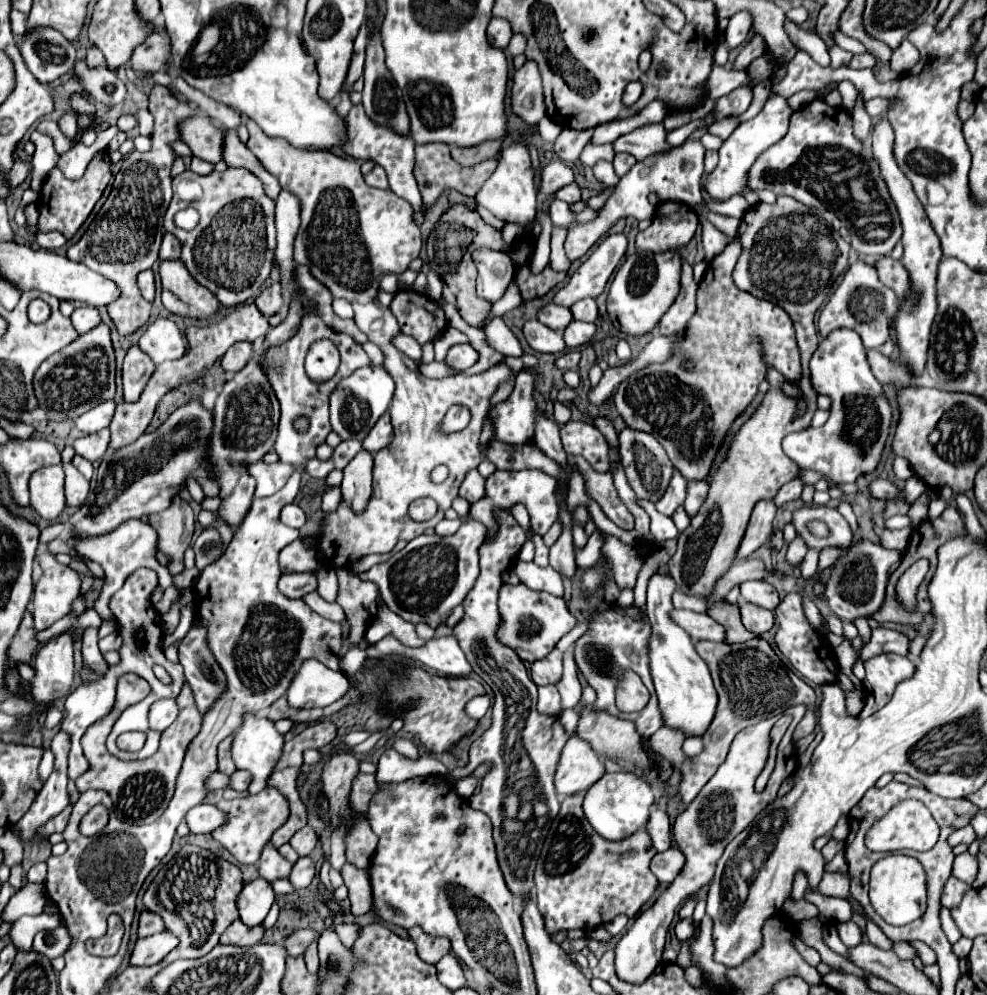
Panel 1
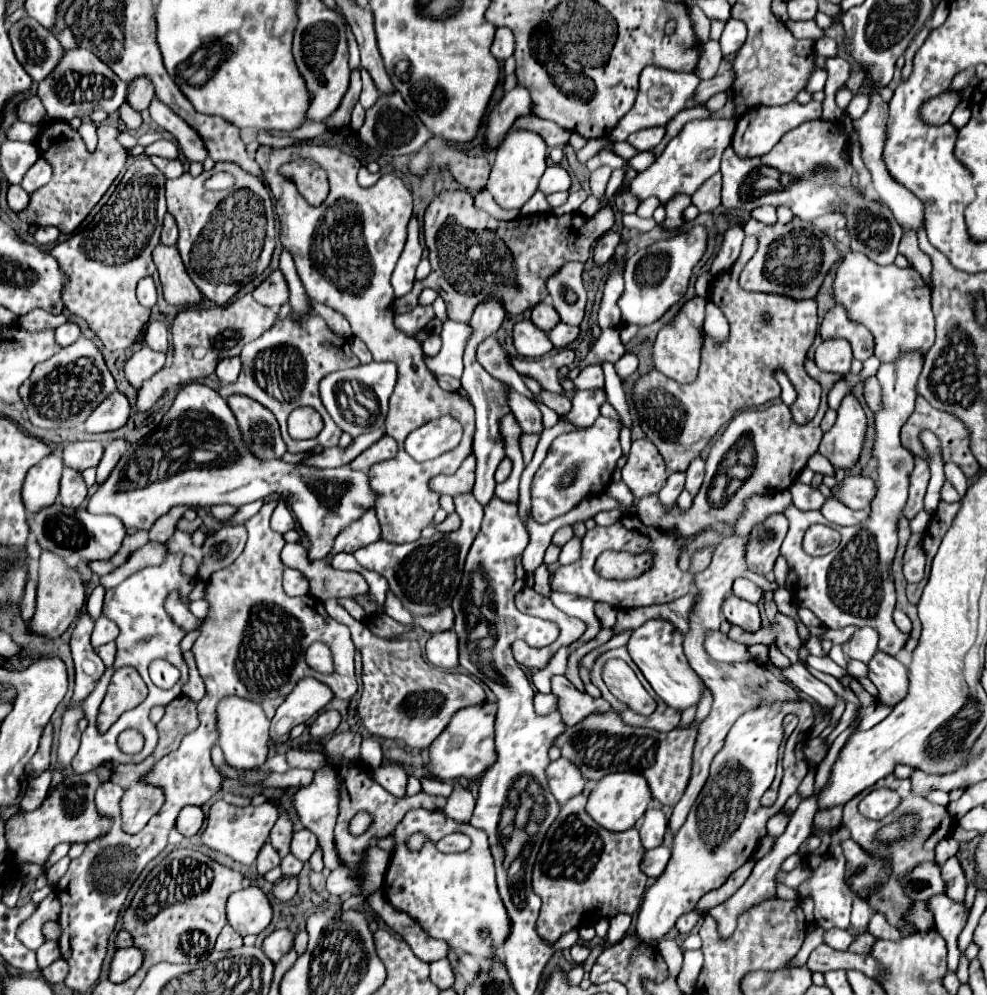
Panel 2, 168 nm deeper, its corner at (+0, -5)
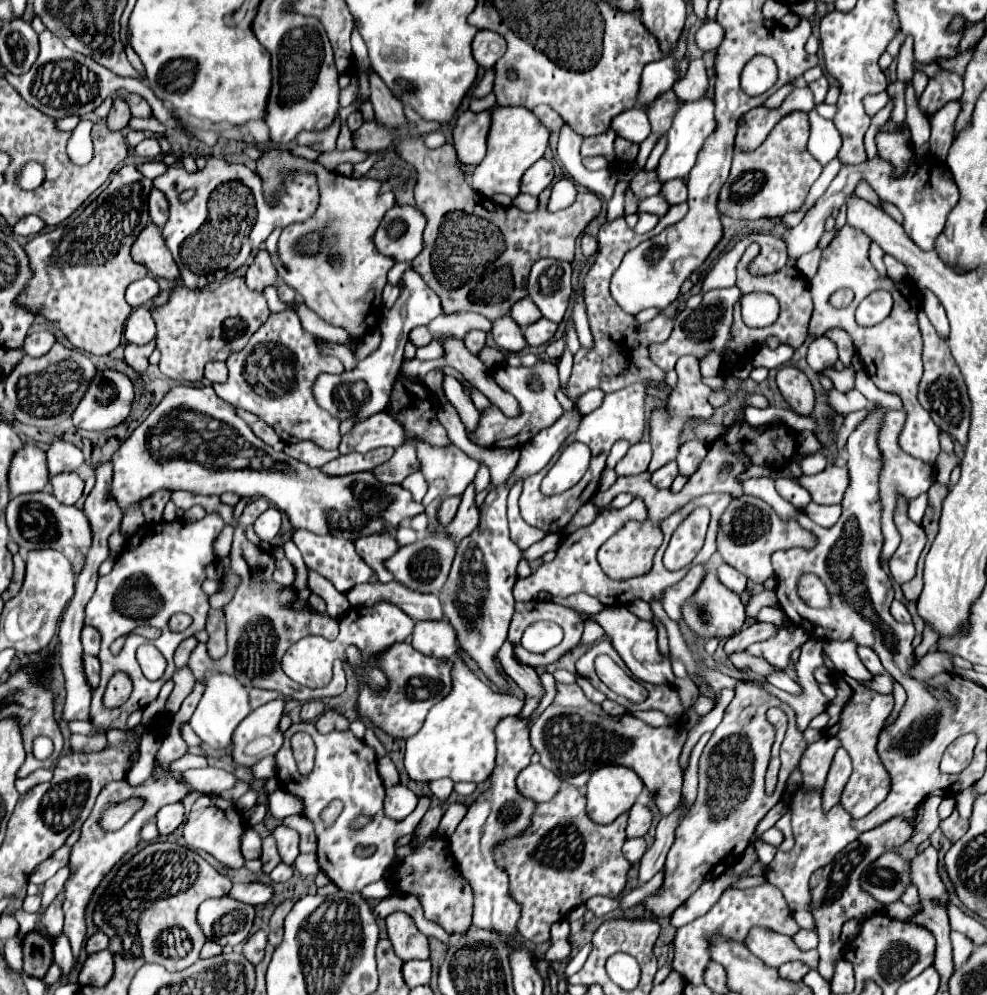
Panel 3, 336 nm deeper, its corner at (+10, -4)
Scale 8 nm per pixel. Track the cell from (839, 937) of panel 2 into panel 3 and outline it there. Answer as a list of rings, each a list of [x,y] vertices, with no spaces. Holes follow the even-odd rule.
[[[800,930],[794,936],[794,942],[802,948],[802,950],[812,950],[818,946],[818,934],[814,930]]]

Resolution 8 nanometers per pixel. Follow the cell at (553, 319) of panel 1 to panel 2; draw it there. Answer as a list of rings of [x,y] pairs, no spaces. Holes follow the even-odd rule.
[[[538,303],[532,311],[530,311],[530,321],[542,329],[542,331],[548,331],[550,327],[558,325],[560,319],[558,319],[558,313],[554,311],[554,307],[550,307],[548,303]]]

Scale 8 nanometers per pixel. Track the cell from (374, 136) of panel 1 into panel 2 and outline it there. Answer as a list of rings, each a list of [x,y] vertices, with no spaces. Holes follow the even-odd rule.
[[[412,217],[410,227],[408,227],[406,247],[404,247],[404,251],[398,259],[398,265],[394,269],[394,275],[392,275],[392,289],[394,289],[396,297],[404,297],[412,289],[414,271],[416,271],[420,257],[422,257],[422,247],[418,241],[418,219]]]

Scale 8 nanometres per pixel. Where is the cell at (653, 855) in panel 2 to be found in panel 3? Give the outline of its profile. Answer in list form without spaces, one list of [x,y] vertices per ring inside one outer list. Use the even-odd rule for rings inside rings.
[[[632,838],[632,840],[626,840],[626,844],[624,844],[624,856],[630,864],[638,864],[646,850],[648,850],[648,846],[646,846],[644,838]]]

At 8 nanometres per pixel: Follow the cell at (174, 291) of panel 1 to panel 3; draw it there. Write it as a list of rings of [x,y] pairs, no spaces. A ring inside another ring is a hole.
[[[148,224],[140,232],[138,240],[132,246],[132,258],[134,258],[134,262],[144,264],[156,276],[162,276],[166,280],[178,280],[180,278],[178,266],[172,260],[170,250],[164,244],[162,232],[154,224]]]

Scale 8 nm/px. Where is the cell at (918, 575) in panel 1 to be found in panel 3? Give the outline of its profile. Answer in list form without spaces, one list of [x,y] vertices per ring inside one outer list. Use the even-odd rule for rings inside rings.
[[[900,500],[898,508],[896,508],[896,526],[900,530],[902,542],[898,546],[898,550],[892,554],[890,558],[890,574],[894,576],[894,580],[898,584],[904,584],[908,580],[914,578],[916,574],[916,562],[920,558],[920,552],[926,544],[926,534],[922,530],[922,526],[914,524],[908,516],[906,516],[906,502]]]

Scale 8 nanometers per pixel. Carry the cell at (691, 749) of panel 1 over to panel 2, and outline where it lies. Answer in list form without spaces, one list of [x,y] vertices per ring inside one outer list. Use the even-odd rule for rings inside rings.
[[[705,688],[696,710],[695,728],[697,728],[697,726],[700,725],[700,723],[709,715],[712,702],[713,698],[711,693]]]

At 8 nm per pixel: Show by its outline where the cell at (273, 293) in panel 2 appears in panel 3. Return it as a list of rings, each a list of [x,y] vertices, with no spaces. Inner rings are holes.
[[[260,250],[246,272],[246,286],[254,292],[264,292],[268,286],[278,284],[276,268],[266,250]]]

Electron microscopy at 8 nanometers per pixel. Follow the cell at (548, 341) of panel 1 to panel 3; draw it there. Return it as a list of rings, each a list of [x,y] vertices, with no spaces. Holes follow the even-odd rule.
[[[504,316],[504,318],[498,318],[492,322],[492,336],[494,336],[494,342],[498,344],[498,348],[502,348],[504,352],[522,352],[528,342],[524,338],[524,332],[522,328],[510,318],[510,316]]]

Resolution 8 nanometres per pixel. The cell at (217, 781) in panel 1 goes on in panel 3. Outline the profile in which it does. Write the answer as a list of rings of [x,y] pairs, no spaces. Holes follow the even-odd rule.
[[[314,700],[314,702],[308,702],[302,706],[302,722],[316,722],[316,718],[320,718],[320,714],[324,714],[324,704]]]

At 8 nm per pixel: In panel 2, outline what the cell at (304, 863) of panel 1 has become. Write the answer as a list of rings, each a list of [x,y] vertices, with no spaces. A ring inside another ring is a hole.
[[[284,877],[272,885],[272,895],[278,901],[290,901],[296,895],[298,889],[298,879],[296,877]]]

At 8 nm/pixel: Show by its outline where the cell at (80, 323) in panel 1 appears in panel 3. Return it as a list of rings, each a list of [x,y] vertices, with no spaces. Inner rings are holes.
[[[34,330],[32,334],[26,336],[26,342],[24,342],[24,352],[28,356],[42,356],[46,354],[56,342],[56,336],[48,330]]]

